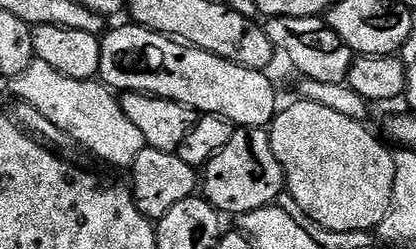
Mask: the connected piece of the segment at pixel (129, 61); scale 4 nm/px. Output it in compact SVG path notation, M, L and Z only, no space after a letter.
M126 24L120 29L108 28L101 37L99 77L112 90L149 93L152 97L163 97L166 101L175 101L179 105L189 106L195 110L196 114L212 113L223 117L236 127L261 129L270 126L275 120L277 112L275 85L267 78L266 72L246 69L237 63L221 59L216 53L206 53L204 49L197 49L194 45L184 45L174 37L166 37L164 33L155 33L143 25Z

